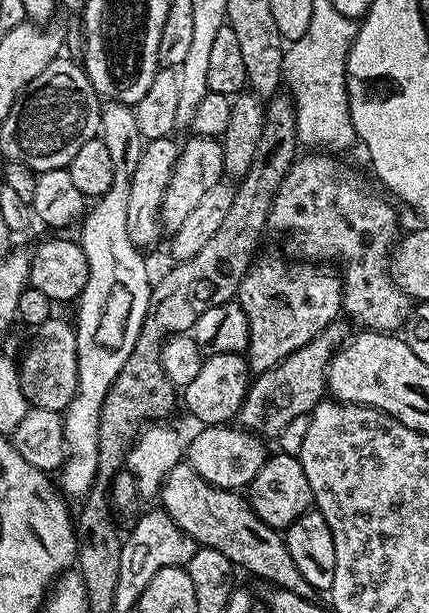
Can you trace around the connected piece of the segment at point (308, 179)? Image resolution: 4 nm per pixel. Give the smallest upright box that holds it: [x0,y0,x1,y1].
[268,152,411,332]

